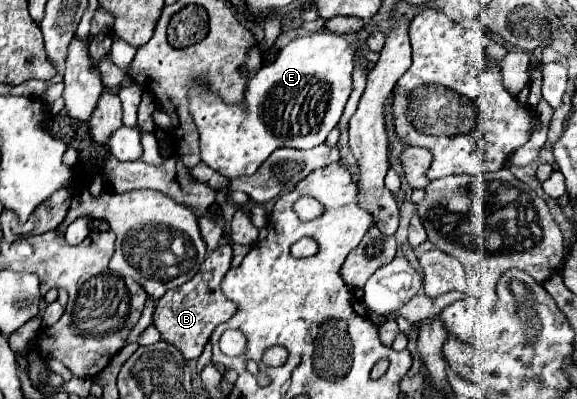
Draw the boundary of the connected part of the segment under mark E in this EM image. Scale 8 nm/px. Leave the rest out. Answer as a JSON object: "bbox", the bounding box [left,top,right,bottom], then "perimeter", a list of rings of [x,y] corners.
{"bbox":[190,30,354,178],"perimeter":[[[322,30],[292,40],[278,52],[272,64],[262,66],[254,76],[250,76],[244,94],[246,104],[242,108],[224,104],[216,94],[208,92],[206,88],[200,92],[200,86],[196,82],[190,90],[190,112],[200,132],[202,162],[206,162],[212,170],[220,172],[222,176],[232,178],[242,174],[254,174],[256,168],[280,146],[314,148],[318,144],[324,144],[330,130],[336,128],[346,106],[346,100],[352,92],[352,70],[354,48],[346,42],[342,34]]]}

